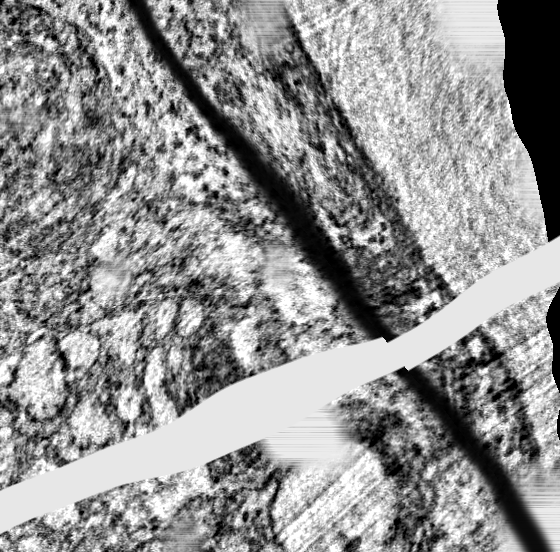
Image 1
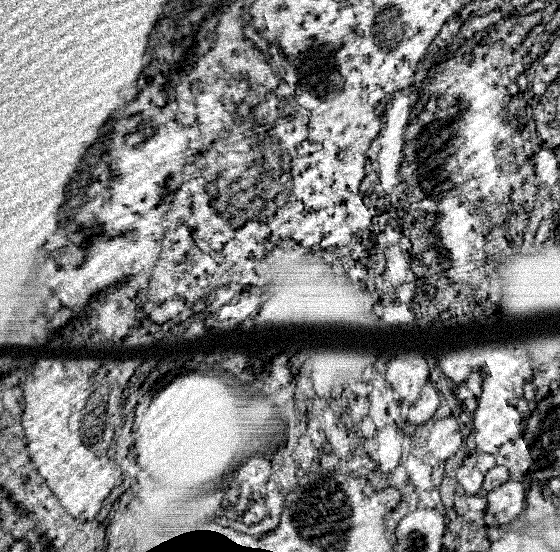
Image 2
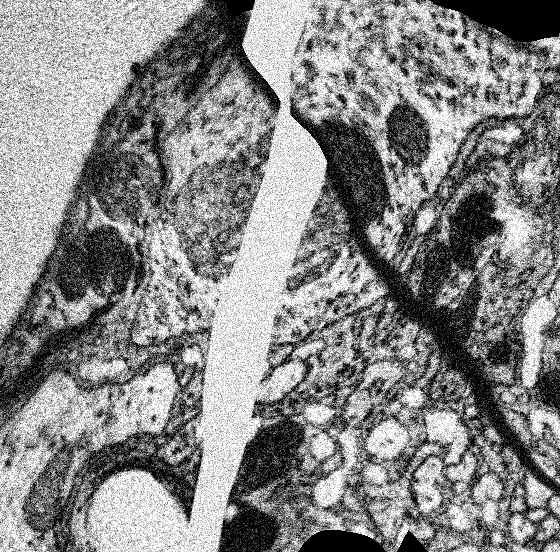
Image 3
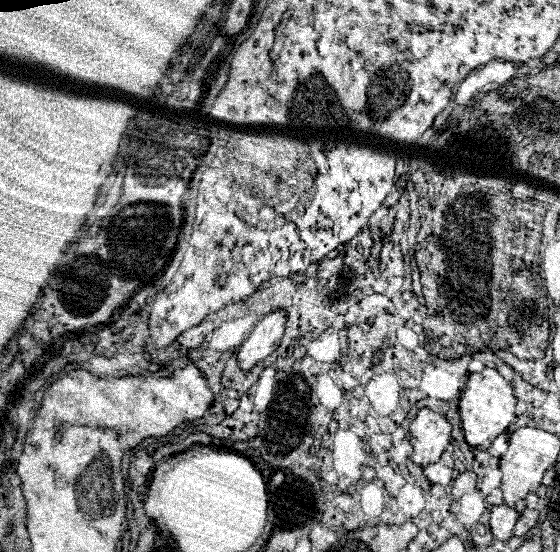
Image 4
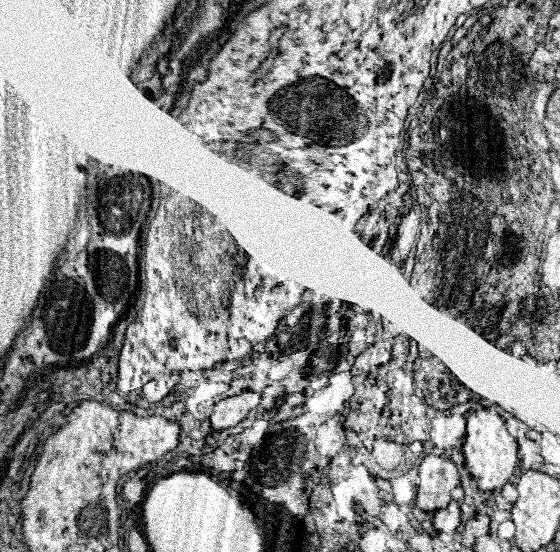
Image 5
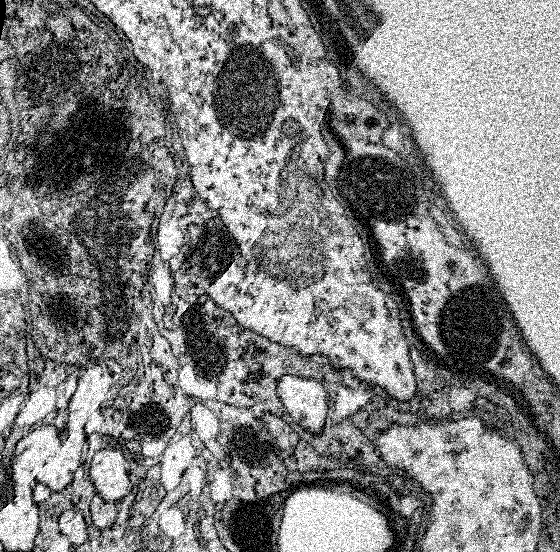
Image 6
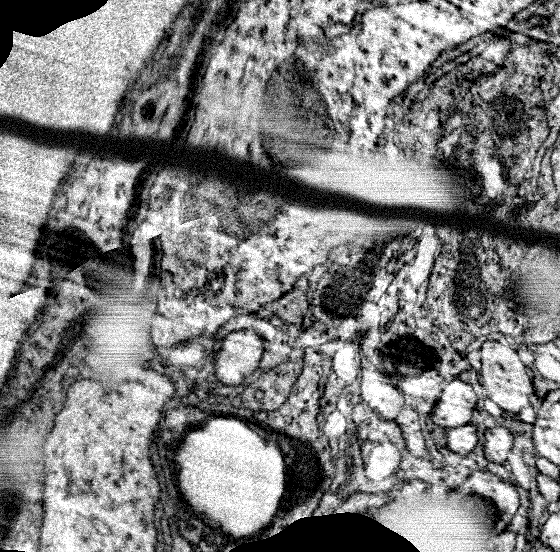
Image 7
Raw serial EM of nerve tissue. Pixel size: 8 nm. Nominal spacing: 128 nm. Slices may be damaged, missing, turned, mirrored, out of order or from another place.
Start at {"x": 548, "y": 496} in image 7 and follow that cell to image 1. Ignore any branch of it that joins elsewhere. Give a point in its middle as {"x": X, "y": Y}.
{"x": 29, "y": 549}

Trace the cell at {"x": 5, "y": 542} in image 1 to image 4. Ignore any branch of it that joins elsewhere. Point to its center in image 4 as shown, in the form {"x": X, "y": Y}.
{"x": 529, "y": 518}

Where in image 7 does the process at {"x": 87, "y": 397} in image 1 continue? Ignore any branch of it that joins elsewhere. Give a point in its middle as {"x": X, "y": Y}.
{"x": 459, "y": 400}

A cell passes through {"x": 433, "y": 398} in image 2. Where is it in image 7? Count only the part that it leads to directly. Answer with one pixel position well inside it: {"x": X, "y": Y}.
{"x": 462, "y": 438}

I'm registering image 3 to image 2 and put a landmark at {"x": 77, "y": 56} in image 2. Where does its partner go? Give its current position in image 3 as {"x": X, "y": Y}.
{"x": 49, "y": 100}

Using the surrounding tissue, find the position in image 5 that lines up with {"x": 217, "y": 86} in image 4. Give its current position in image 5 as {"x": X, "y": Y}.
{"x": 192, "y": 74}

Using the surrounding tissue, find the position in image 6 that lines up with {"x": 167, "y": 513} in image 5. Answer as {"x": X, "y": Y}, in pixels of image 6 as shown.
{"x": 367, "y": 529}

